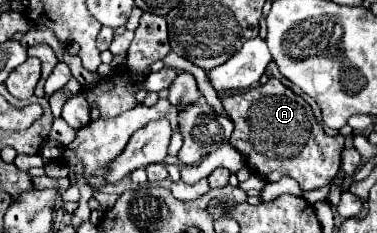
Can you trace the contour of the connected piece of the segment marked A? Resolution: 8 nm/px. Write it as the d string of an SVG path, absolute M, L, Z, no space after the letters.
M269 78L263 86L253 86L239 94L221 94L219 98L223 110L235 122L235 132L229 140L231 146L243 156L249 170L265 182L291 176L299 182L301 190L315 190L327 186L339 172L339 152L345 138L341 134L325 134L309 104L277 78Z

